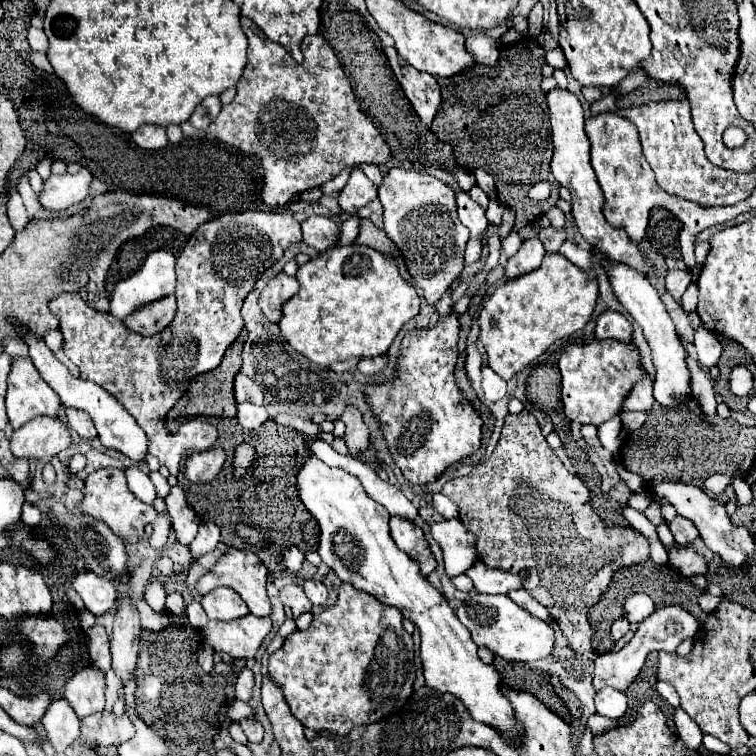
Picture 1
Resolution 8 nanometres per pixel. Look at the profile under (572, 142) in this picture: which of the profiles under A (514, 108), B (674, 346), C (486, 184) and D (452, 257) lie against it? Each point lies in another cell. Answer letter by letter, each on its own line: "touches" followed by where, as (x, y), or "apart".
A: touches (551, 141)
B: touches (619, 262)
C: apart
D: apart

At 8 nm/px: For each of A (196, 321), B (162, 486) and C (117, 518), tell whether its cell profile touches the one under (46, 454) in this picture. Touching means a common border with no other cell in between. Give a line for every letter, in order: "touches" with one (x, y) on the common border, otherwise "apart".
A: apart
B: apart
C: apart

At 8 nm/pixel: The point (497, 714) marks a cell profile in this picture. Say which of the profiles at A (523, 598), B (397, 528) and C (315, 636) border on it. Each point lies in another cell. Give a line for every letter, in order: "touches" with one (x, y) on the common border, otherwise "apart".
A: apart
B: touches (404, 550)
C: touches (374, 597)

